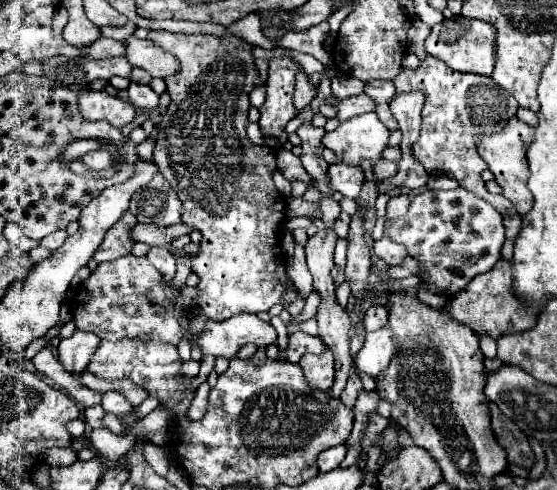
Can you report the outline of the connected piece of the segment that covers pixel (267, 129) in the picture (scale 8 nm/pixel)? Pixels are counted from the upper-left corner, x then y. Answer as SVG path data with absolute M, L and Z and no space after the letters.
M272 59L266 101L260 107L260 131L264 137L280 137L290 119L296 117L296 109L292 105L294 81L300 65L292 59Z

